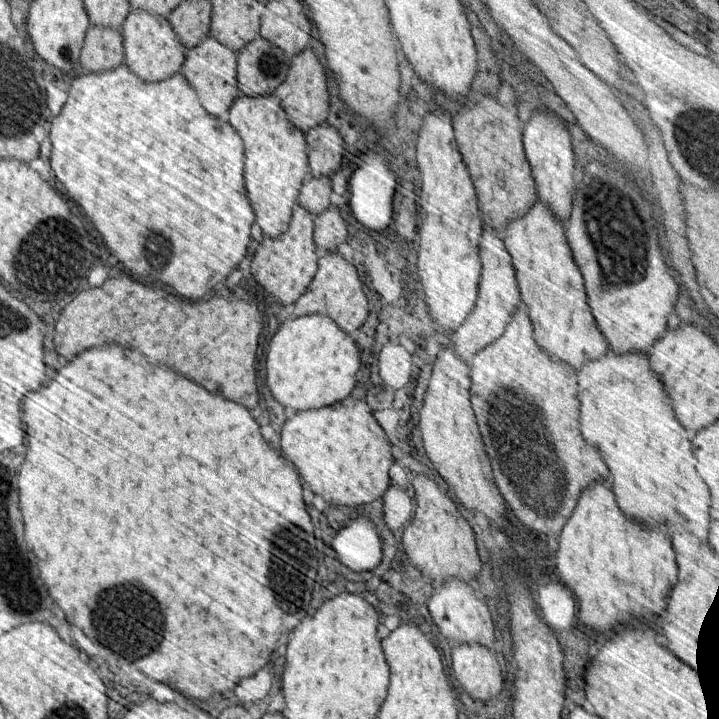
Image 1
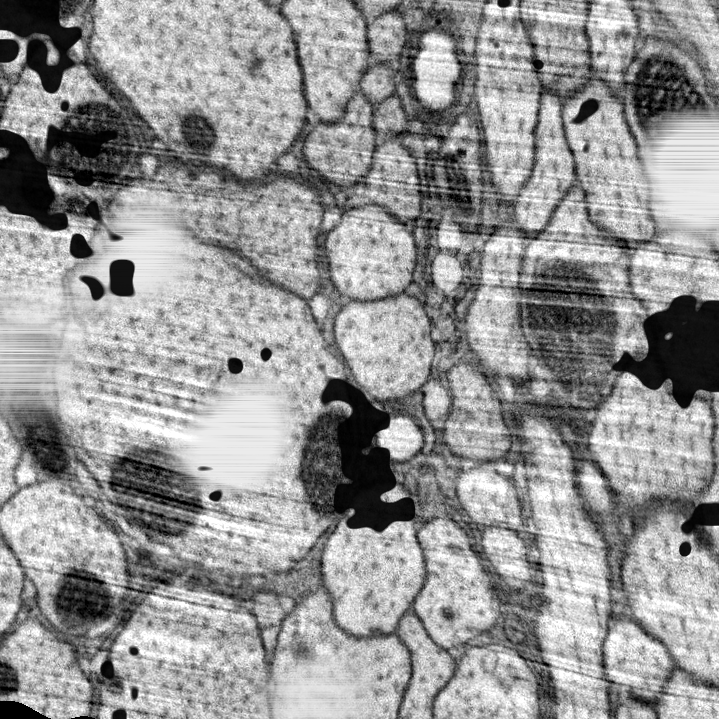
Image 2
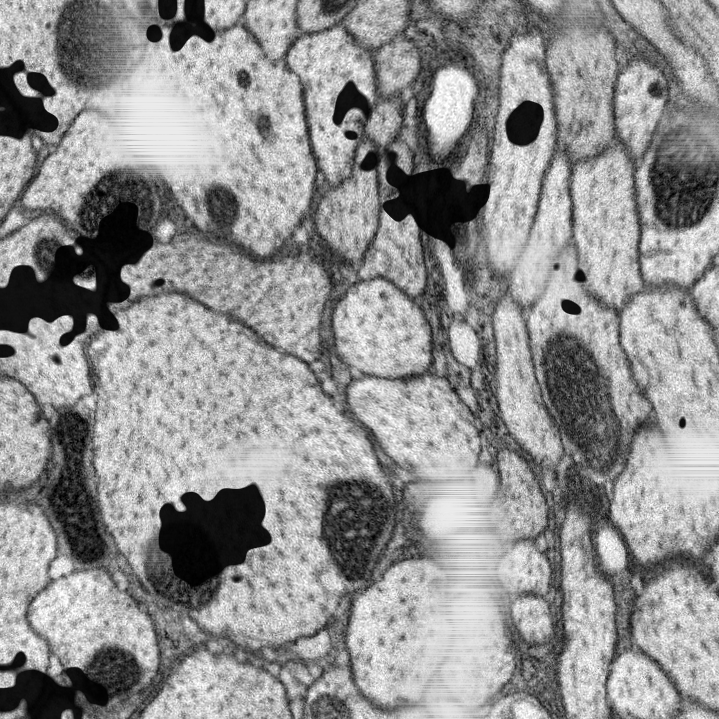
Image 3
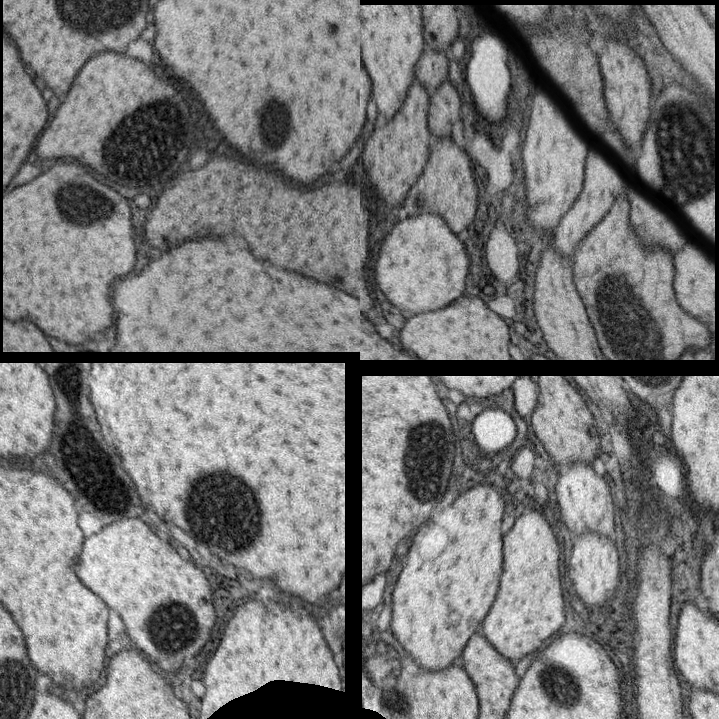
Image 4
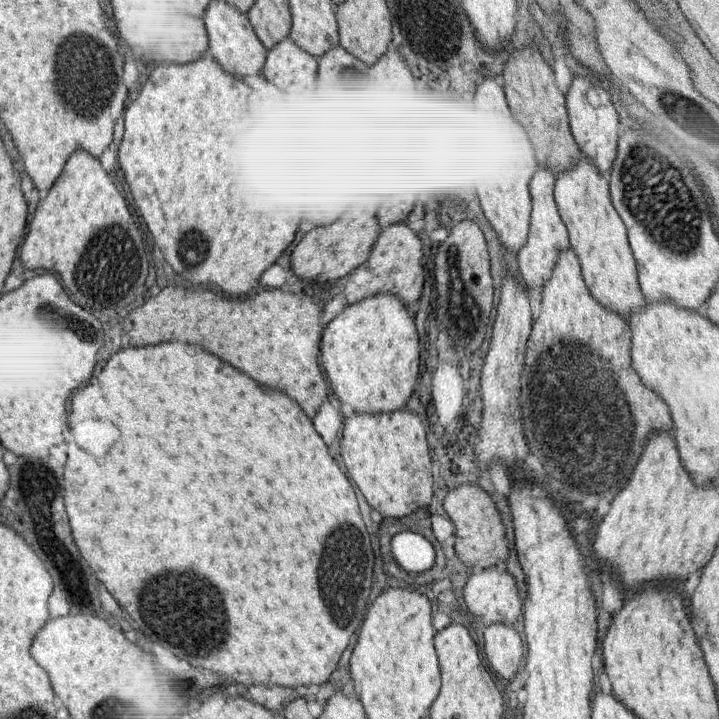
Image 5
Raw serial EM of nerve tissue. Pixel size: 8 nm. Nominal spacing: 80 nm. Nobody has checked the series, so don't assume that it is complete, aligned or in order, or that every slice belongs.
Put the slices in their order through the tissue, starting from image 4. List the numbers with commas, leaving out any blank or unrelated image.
4, 1, 3, 2, 5

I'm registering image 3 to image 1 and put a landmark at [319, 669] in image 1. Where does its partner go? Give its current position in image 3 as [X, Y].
[380, 632]

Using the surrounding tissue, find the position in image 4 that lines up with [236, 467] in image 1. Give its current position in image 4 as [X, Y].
[359, 347]

